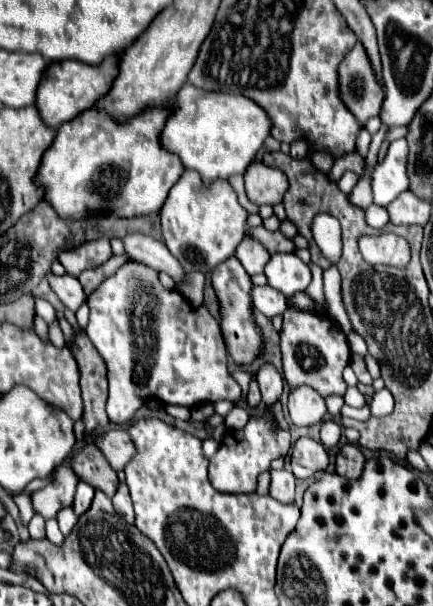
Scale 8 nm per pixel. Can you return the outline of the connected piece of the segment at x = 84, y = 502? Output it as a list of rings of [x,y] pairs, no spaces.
[[[79,482],[77,486],[77,494],[75,494],[75,502],[73,502],[73,510],[77,516],[85,514],[93,502],[93,496],[95,496],[95,488],[89,486],[87,482]]]

